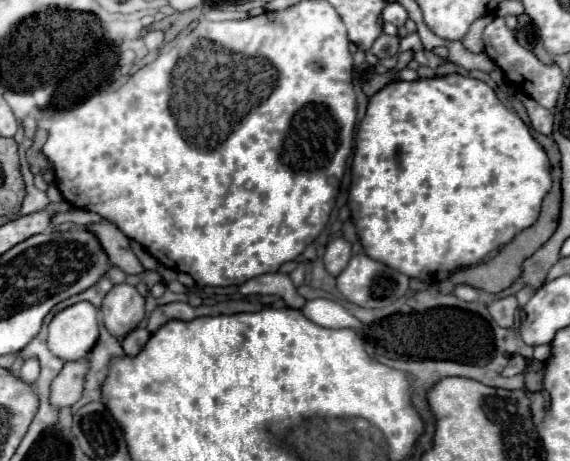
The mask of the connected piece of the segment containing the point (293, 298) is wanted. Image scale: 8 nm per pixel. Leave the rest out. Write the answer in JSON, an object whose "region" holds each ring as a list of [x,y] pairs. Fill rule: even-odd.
{"region":[[[280,272],[262,274],[262,276],[256,276],[256,278],[248,280],[248,282],[244,282],[240,286],[240,294],[244,294],[244,296],[250,296],[250,294],[274,294],[274,296],[284,298],[284,302],[290,308],[302,308],[306,304],[306,300],[296,292],[296,286],[292,284],[290,276],[280,274]]]}

